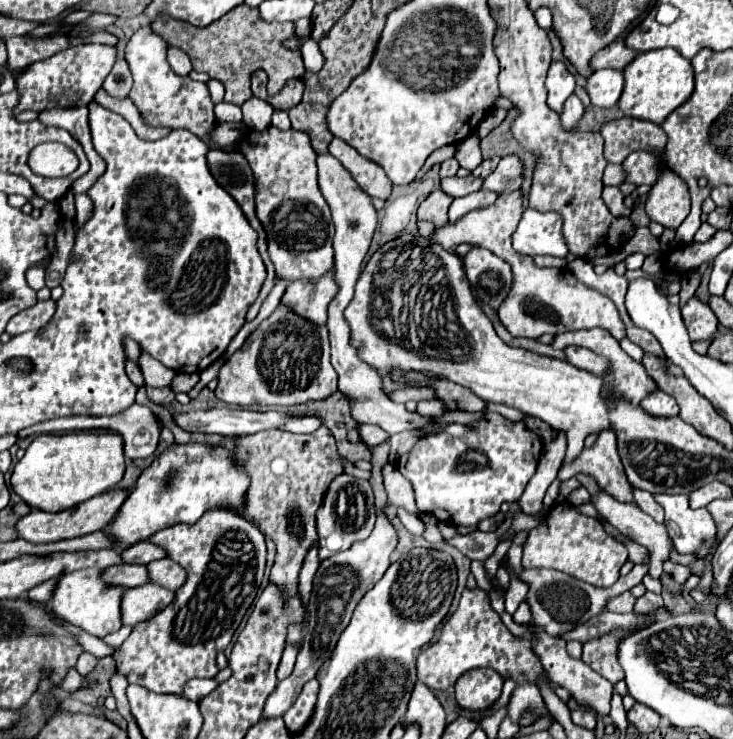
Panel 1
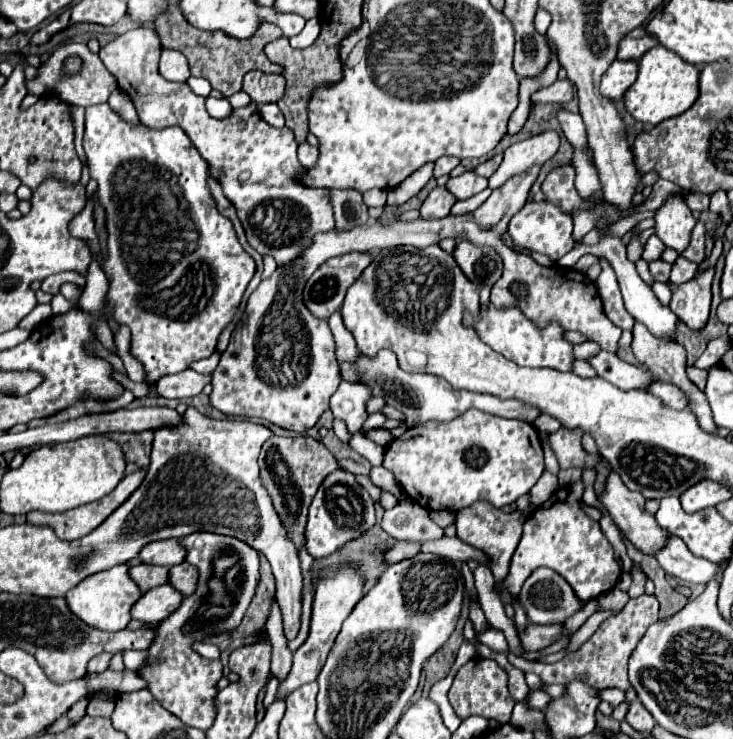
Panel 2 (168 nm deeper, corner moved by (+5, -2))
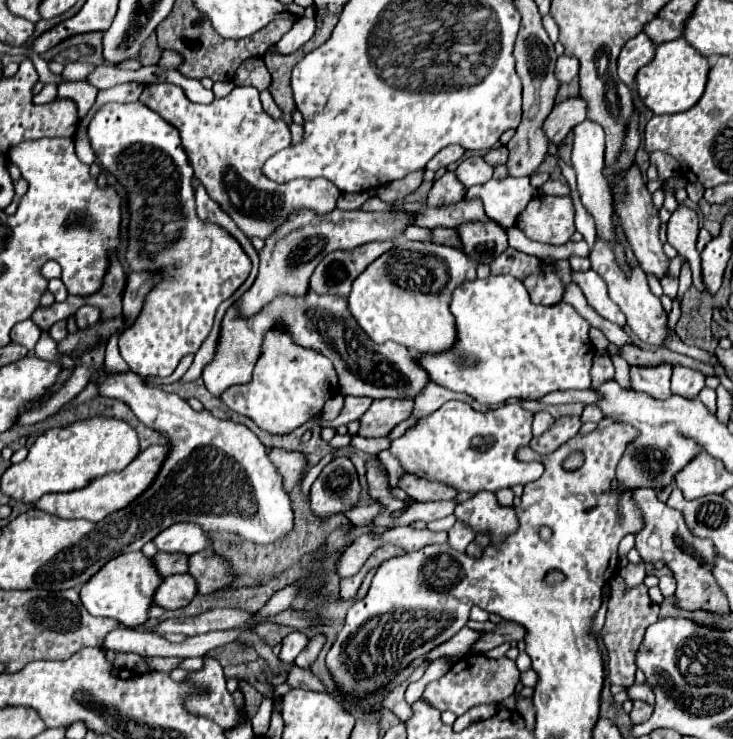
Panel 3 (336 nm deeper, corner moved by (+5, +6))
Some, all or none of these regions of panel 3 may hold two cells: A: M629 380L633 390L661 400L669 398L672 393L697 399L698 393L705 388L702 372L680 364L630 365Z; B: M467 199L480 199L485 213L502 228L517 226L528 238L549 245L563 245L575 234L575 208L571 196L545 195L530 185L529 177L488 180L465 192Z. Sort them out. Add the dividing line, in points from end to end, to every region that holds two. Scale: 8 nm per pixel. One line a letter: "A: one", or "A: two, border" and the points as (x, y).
A: two, border (673, 365), (670, 377), (670, 389), (673, 392)
B: two, border (539, 191), (517, 216), (515, 224)

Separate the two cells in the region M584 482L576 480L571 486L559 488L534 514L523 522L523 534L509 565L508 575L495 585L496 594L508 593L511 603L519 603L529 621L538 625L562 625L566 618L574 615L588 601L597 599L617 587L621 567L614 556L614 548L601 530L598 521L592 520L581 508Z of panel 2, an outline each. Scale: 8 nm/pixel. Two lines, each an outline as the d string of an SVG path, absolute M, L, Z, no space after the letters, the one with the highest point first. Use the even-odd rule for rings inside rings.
M581 479L576 480L576 482L567 488L559 488L542 506L535 508L534 514L526 522L523 522L523 534L514 555L512 555L508 575L502 582L495 585L496 594L508 593L512 604L519 603L519 595L524 581L537 568L543 567L560 574L572 586L574 594L580 600L581 605L585 605L588 601L603 596L603 594L618 586L619 578L621 577L621 567L614 556L614 548L608 542L608 538L604 535L604 532L602 532L599 522L592 520L590 516L584 513L584 509L581 508L583 492L584 482Z
M537 568L524 581L519 605L529 621L538 625L562 625L566 618L583 608L574 590L560 574L549 568Z

